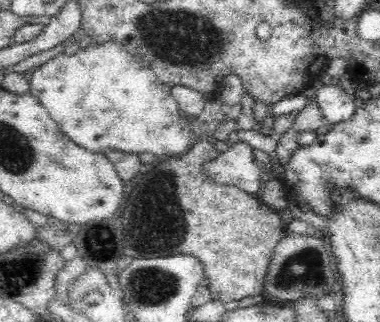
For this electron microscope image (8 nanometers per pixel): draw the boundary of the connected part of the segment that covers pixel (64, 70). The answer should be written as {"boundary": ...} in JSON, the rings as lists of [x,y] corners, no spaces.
{"boundary":[[[118,43],[95,45],[80,48],[70,56],[64,53],[55,56],[48,63],[35,68],[29,81],[29,94],[50,115],[59,129],[79,147],[93,153],[104,153],[115,149],[135,155],[151,152],[157,158],[179,156],[192,145],[190,120],[179,109],[175,97],[163,90],[163,83],[147,68],[137,63]]]}

